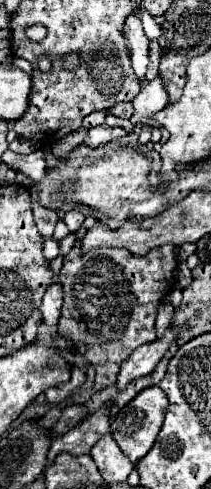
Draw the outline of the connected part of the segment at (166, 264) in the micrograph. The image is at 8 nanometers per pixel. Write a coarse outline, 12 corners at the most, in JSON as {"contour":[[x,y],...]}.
{"contour":[[175,247],[63,259],[59,335],[95,367],[95,389],[157,339]]}

